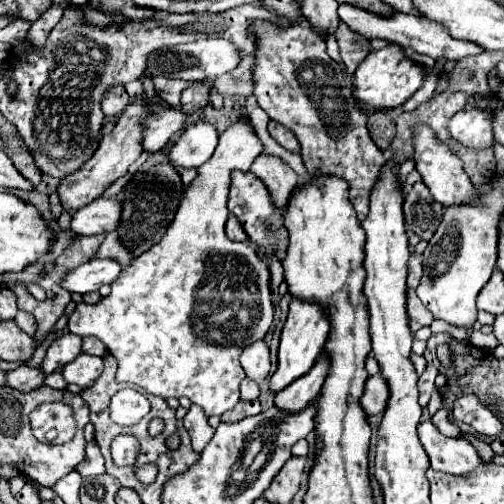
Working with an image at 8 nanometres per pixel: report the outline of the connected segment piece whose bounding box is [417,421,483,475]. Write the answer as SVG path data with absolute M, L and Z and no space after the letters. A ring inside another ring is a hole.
M431 421L419 423L419 439L431 459L431 469L451 473L451 475L469 475L475 471L483 459L477 449L465 439L449 439L437 431Z

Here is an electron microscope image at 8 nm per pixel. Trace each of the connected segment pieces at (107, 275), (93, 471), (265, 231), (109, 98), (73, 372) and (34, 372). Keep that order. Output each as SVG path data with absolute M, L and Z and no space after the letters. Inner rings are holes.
M91 259L89 263L79 265L73 269L65 279L63 287L71 293L89 293L89 291L99 291L101 285L113 283L119 279L123 273L123 267L117 259Z
M91 441L91 443L87 443L87 451L85 451L85 457L83 457L83 461L77 465L77 471L79 471L83 477L105 473L103 455L101 455L99 447L97 447L93 441Z
M233 171L231 175L231 213L245 227L249 241L257 243L259 255L261 255L261 247L279 247L279 237L283 243L287 243L287 231L283 227L283 213L277 211L277 207L273 207L267 187L251 171L247 173Z
M117 85L117 87L109 89L109 91L105 93L105 99L101 101L103 113L105 113L105 117L109 117L109 119L119 117L127 105L129 105L129 95L127 95L127 91L125 91L123 85Z
M81 353L75 361L67 363L61 373L67 383L75 383L79 387L89 387L93 383L93 379L97 379L97 375L101 375L101 371L103 371L101 357Z
M21 365L21 367L17 367L17 369L5 371L5 379L7 379L7 385L13 387L13 389L31 391L31 387L41 387L41 385L43 385L45 375L43 375L39 369Z

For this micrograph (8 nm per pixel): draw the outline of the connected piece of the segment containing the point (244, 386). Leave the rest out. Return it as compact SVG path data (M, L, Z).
M245 379L241 383L241 399L243 401L255 401L255 399L259 399L259 385L251 383L251 379Z

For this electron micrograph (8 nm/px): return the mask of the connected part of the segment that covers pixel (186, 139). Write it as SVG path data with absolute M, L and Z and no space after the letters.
M209 123L189 125L171 149L169 159L181 167L199 167L213 155L217 139L219 135L215 127Z

